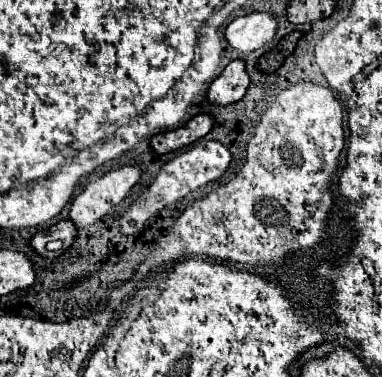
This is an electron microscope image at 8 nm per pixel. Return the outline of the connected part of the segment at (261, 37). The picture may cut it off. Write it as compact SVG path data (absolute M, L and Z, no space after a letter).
M252 12L248 16L240 16L232 20L224 30L224 38L230 48L248 54L270 42L276 34L276 26L278 24L272 14Z

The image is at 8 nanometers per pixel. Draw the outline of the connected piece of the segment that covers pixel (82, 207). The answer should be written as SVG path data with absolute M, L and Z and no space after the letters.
M124 166L120 170L112 170L104 174L100 180L90 182L82 194L72 200L70 220L74 226L84 228L98 222L106 216L114 206L118 206L132 186L140 180L138 166Z

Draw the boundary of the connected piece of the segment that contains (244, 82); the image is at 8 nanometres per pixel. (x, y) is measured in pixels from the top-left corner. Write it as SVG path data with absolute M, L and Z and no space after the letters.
M232 60L224 68L224 72L210 84L206 100L216 106L226 106L226 104L242 100L248 86L250 86L250 78L244 70L244 62Z

